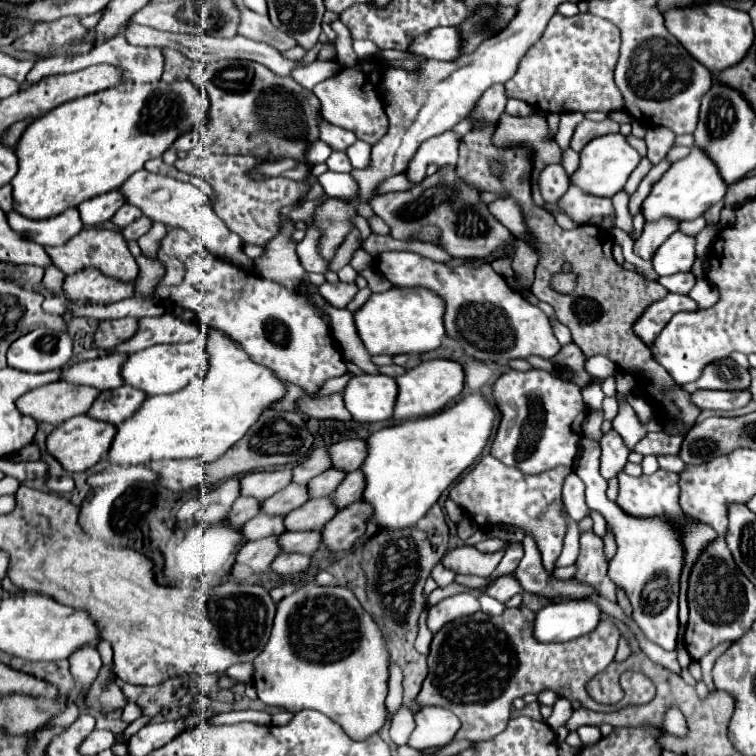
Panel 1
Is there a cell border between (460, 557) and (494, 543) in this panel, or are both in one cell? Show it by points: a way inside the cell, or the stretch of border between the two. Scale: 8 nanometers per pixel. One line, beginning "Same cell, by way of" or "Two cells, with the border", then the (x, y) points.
Two cells, with the border (474, 545), (474, 547), (481, 552), (494, 552), (497, 550), (504, 550)

